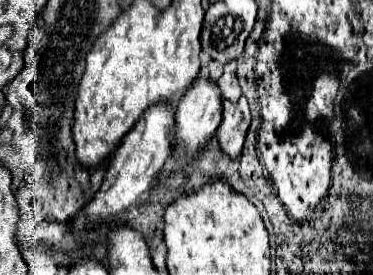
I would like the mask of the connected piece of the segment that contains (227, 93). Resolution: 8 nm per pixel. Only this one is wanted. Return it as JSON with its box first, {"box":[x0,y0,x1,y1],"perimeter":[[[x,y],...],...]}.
{"box":[216,62,240,100],"perimeter":[[[228,62],[224,66],[224,74],[220,76],[220,80],[216,82],[222,94],[222,100],[238,100],[240,98],[240,84],[238,84],[238,76],[236,76],[236,62]]]}

